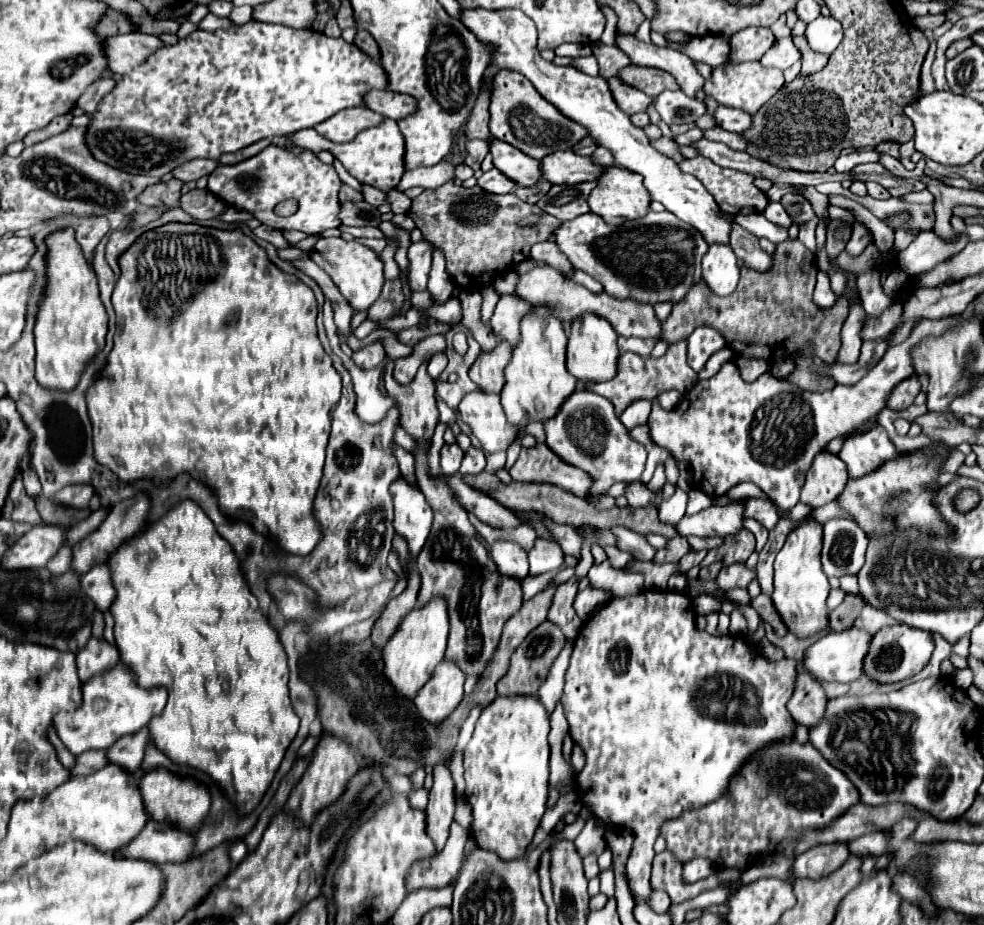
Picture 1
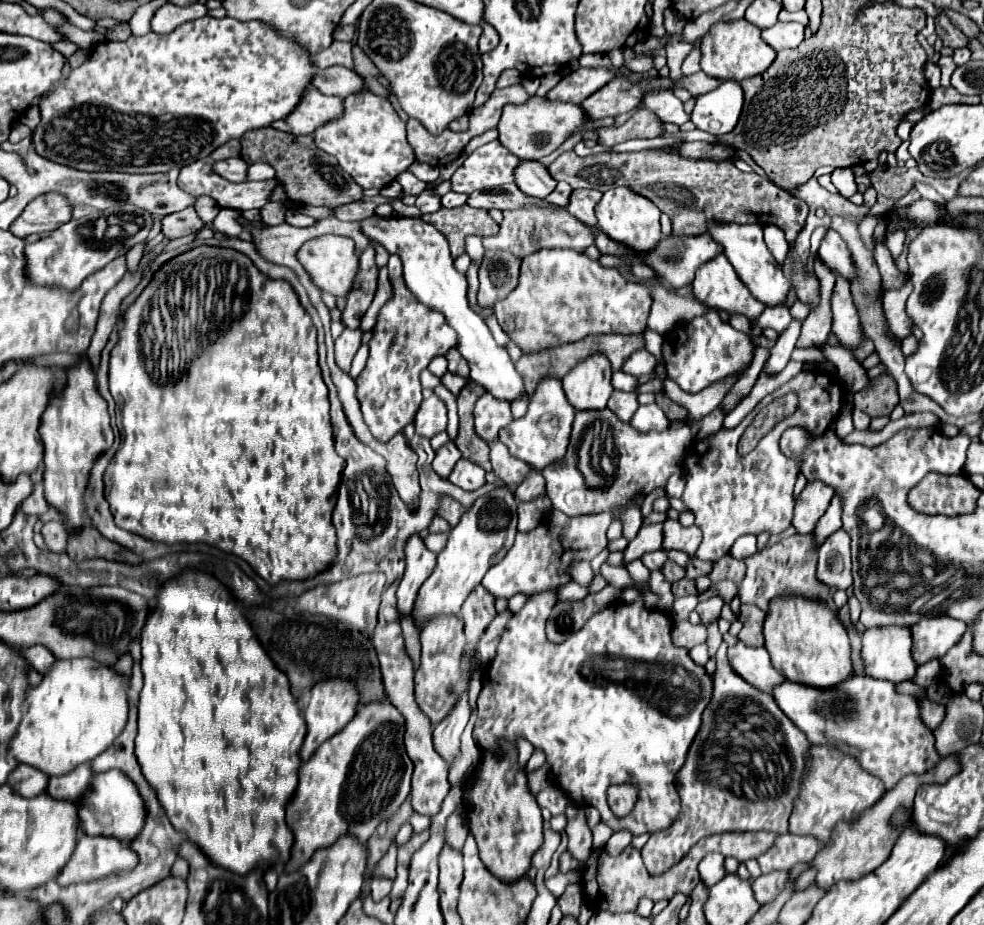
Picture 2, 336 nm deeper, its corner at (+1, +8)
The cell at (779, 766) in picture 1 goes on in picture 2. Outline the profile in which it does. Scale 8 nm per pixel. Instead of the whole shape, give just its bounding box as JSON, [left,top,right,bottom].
[641,644,811,874]

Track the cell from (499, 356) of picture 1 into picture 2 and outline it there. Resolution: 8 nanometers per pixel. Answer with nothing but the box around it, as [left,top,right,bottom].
[475,392,513,442]

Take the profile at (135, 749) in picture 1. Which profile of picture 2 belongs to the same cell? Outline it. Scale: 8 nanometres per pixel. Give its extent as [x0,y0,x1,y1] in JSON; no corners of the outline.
[47,764,93,802]

